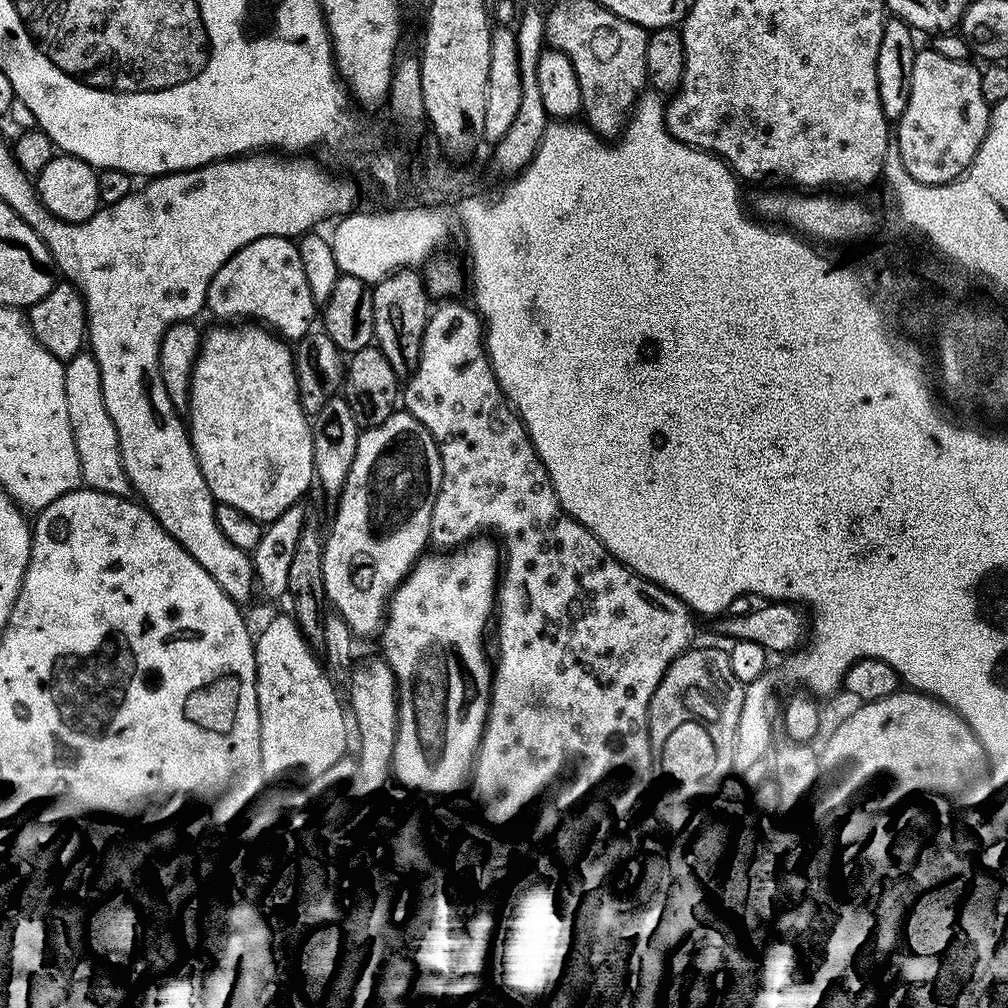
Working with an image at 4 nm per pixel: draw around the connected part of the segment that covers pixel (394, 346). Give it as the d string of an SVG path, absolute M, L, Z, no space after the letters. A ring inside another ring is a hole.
M401 270L392 273L384 280L379 280L371 289L374 306L374 341L375 347L386 354L390 366L394 366L397 377L404 378L416 367L426 322L430 315L430 297L424 289L424 280L416 270Z

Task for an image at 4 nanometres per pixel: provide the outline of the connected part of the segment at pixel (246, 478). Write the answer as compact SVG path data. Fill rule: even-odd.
M256 326L260 328L212 328L208 333L203 333L202 339L198 344L198 351L194 357L194 363L190 373L190 379L188 381L188 403L186 405L186 427L188 430L188 437L192 443L192 449L194 454L198 458L198 466L202 470L202 474L206 478L206 486L212 491L213 500L225 504L226 506L234 506L236 512L242 513L243 516L250 516L255 520L261 522L270 522L274 518L278 518L278 514L282 514L286 511L291 504L297 503L301 499L300 495L307 490L308 487L313 487L314 484L314 446L312 445L312 424L310 423L309 413L306 411L301 398L300 398L300 382L298 379L298 364L296 368L296 360L292 357L289 341L281 338L275 331L269 330L264 326Z

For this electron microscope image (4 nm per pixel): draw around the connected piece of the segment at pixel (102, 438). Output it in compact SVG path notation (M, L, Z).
M81 354L67 361L64 367L64 389L66 414L70 414L70 430L78 450L81 481L94 492L127 497L132 492L132 484L126 478L122 466L118 430L114 422L110 422L110 414L106 414L106 402L102 398L102 374L98 374L98 362L91 354Z

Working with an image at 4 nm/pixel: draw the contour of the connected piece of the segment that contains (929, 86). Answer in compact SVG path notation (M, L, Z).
M933 50L917 51L914 58L914 70L910 74L910 94L906 102L906 110L894 124L894 148L895 151L896 148L900 151L899 163L908 171L909 181L916 180L919 184L949 184L950 181L958 179L974 162L974 154L978 154L978 146L982 146L982 142L988 133L988 121L990 119L990 105L986 102L986 98L982 98L980 74L981 69L975 68L972 62L968 60L955 61L951 58L944 58L942 54Z

